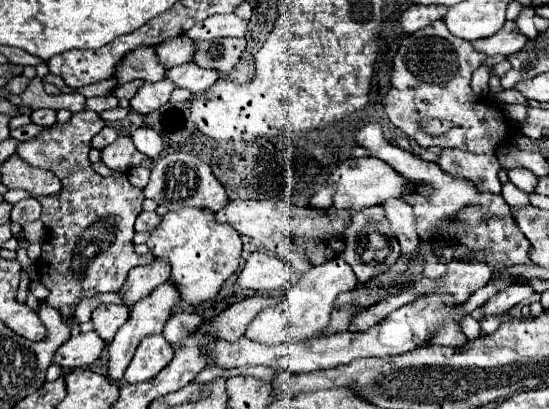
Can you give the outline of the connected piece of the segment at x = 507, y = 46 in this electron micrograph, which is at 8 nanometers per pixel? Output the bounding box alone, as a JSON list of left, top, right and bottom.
[473,21,529,57]

